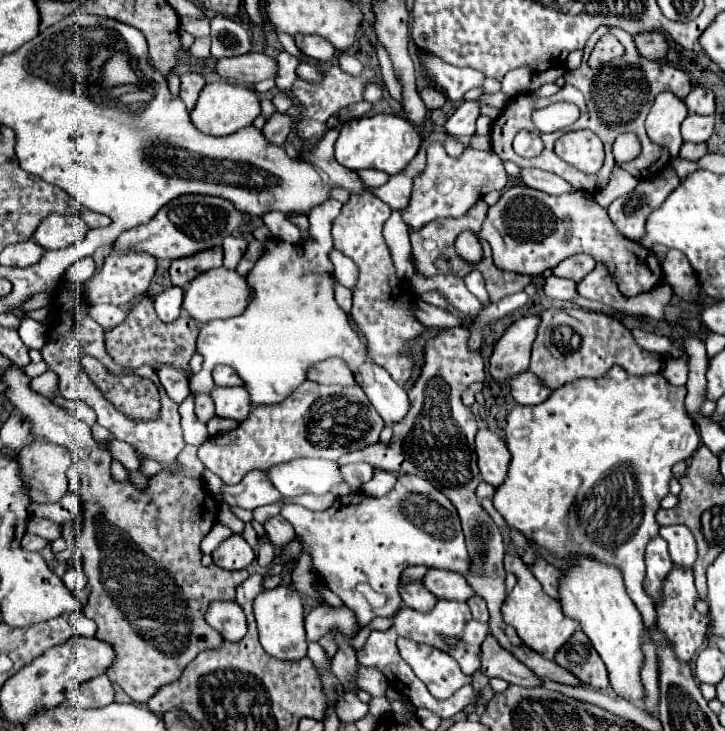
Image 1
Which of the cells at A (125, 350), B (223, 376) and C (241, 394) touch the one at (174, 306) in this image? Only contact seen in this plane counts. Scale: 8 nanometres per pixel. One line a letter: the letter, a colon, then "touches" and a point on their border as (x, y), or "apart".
A: touches (160, 318)
B: apart
C: apart

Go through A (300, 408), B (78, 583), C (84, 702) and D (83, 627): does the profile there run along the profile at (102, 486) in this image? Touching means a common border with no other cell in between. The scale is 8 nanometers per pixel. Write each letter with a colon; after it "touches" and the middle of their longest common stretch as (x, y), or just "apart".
A: touches (199, 458)
B: touches (84, 573)
C: touches (108, 677)
D: touches (94, 622)

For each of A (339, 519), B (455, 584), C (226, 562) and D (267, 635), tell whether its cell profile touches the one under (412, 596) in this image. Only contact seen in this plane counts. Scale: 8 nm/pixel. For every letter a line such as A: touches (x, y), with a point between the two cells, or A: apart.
A: touches (400, 595)
B: touches (428, 590)
C: apart
D: apart

